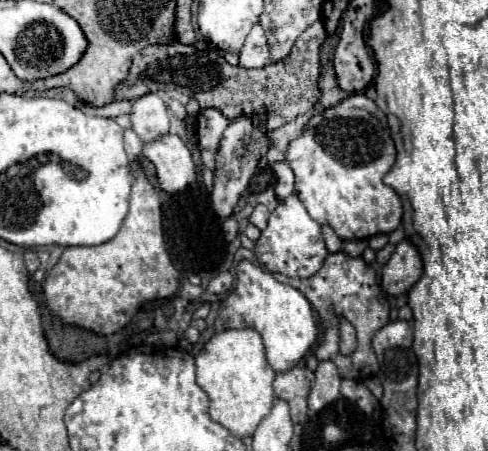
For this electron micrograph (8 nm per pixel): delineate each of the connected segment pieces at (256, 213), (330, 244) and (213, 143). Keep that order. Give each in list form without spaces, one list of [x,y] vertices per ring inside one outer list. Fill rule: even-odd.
[[[255,205],[253,213],[249,215],[249,221],[251,221],[253,225],[257,225],[259,229],[265,229],[265,227],[267,227],[267,219],[269,219],[267,207],[265,207],[265,205]]]
[[[328,225],[322,226],[322,235],[329,253],[335,253],[342,249],[342,241]]]
[[[215,107],[201,109],[197,115],[197,137],[199,137],[199,147],[217,153],[219,151],[219,141],[223,137],[223,131],[227,129],[231,121],[219,113]]]

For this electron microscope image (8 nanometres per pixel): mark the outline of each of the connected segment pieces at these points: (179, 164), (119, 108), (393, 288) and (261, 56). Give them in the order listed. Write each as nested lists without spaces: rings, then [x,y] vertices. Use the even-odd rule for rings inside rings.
[[[163,135],[143,147],[143,155],[155,165],[159,189],[179,193],[197,179],[193,157],[177,135]]]
[[[113,101],[109,105],[105,105],[105,107],[99,107],[99,109],[85,107],[83,111],[89,113],[89,115],[99,115],[99,117],[117,117],[117,115],[129,113],[131,111],[131,103],[129,101]]]
[[[401,241],[381,271],[381,287],[385,293],[399,297],[407,293],[423,275],[423,261],[415,245]]]
[[[255,25],[249,33],[241,53],[239,53],[239,65],[241,67],[265,67],[271,63],[271,47],[267,43],[267,29],[263,25]]]

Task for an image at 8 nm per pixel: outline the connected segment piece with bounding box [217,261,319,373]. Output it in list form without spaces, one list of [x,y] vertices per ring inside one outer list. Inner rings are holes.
[[[241,261],[237,265],[237,285],[231,295],[221,301],[217,317],[227,329],[255,329],[263,337],[267,361],[275,373],[293,369],[319,337],[319,323],[305,295],[291,285],[279,283],[269,271],[251,261]]]

